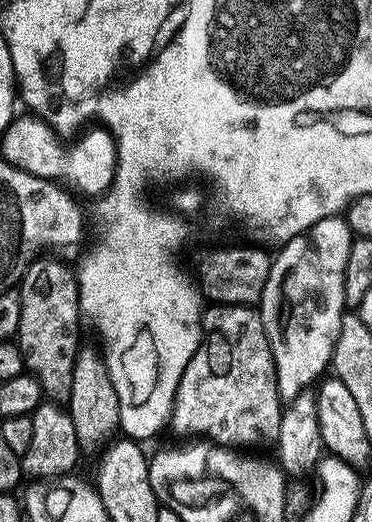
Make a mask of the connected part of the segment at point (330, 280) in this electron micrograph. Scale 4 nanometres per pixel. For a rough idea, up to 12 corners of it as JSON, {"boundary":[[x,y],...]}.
{"boundary":[[323,216],[273,258],[259,303],[277,391],[330,369],[354,237]]}

